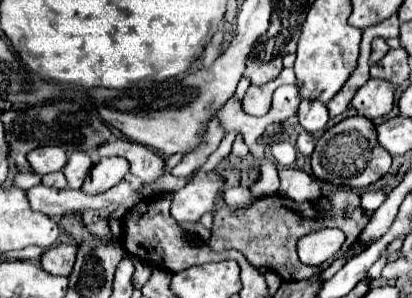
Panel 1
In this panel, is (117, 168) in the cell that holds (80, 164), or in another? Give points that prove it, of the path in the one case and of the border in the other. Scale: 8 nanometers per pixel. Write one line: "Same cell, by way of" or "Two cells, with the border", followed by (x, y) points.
Two cells, with the border (81, 189), (82, 185), (84, 184), (84, 181), (86, 180), (86, 177), (88, 176), (88, 173), (94, 166), (95, 160)

